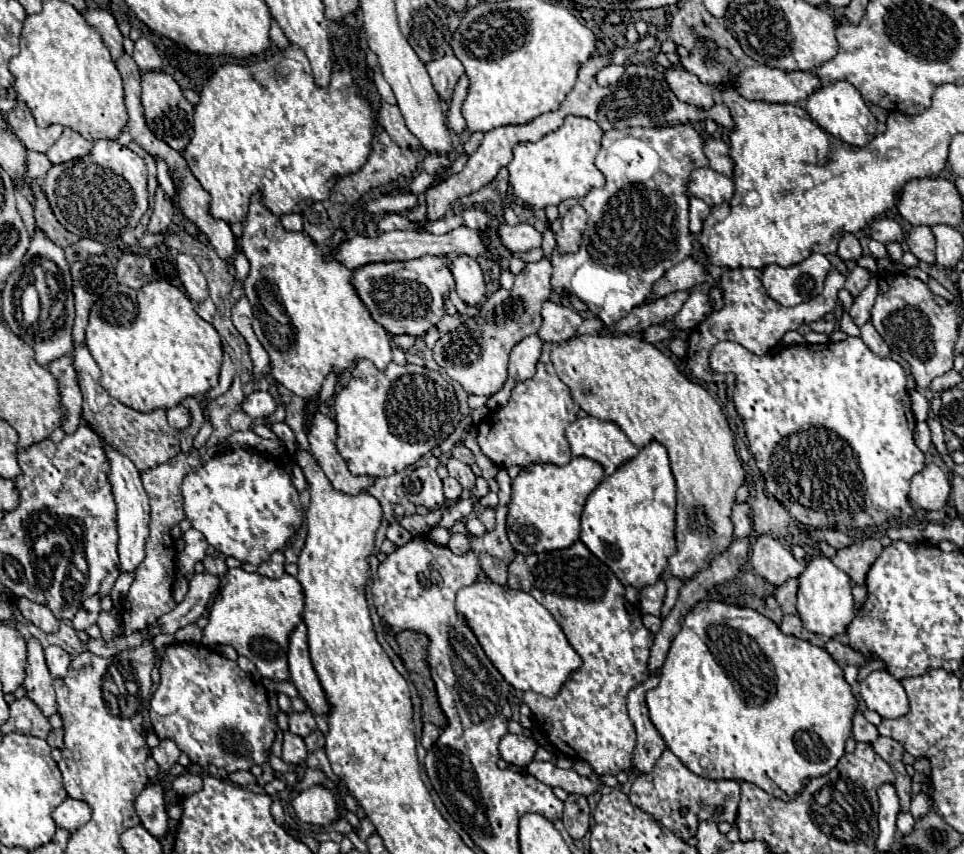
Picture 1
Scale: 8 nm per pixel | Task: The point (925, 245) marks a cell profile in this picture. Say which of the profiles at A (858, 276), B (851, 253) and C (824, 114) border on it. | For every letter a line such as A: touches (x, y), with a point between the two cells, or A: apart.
A: apart
B: apart
C: apart

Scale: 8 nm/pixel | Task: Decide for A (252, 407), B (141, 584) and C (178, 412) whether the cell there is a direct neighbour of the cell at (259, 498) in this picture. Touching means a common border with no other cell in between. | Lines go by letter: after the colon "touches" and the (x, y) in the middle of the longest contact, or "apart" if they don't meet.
A: apart
B: touches (181, 487)
C: apart

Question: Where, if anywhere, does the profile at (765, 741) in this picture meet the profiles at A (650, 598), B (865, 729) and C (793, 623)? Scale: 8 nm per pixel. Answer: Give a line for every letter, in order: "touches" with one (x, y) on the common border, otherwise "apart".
A: apart
B: touches (852, 722)
C: touches (792, 635)

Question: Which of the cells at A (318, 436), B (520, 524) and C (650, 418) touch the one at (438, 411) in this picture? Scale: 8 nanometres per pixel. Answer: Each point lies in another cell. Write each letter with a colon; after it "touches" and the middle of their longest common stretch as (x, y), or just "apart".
A: touches (341, 456)
B: apart
C: apart

